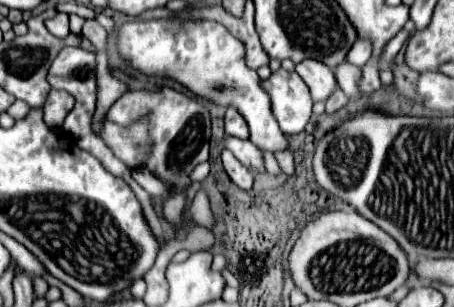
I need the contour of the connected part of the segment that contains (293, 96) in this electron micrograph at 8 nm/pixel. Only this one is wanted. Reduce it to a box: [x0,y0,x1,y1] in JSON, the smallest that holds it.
[262,69,312,135]

